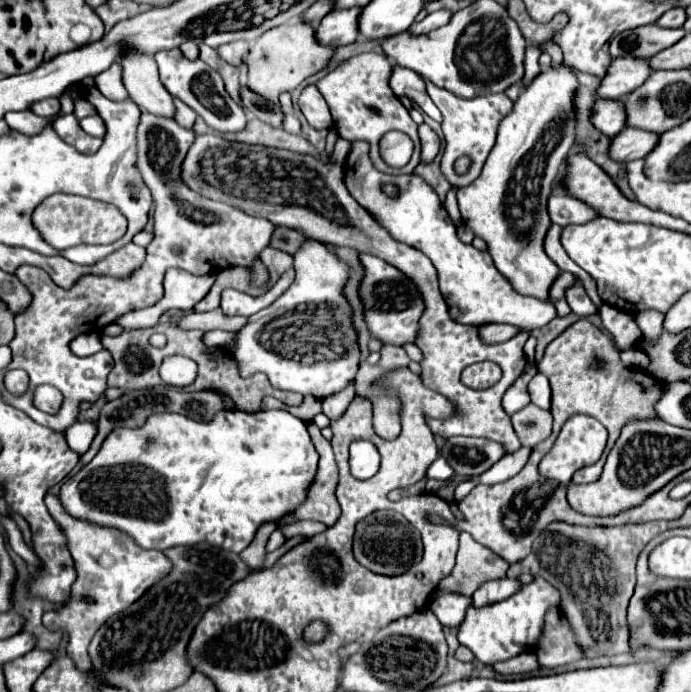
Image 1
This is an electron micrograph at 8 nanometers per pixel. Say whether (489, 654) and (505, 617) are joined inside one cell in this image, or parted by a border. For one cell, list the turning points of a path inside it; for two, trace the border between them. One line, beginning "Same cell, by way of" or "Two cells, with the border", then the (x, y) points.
Same cell, by way of (487, 633)

